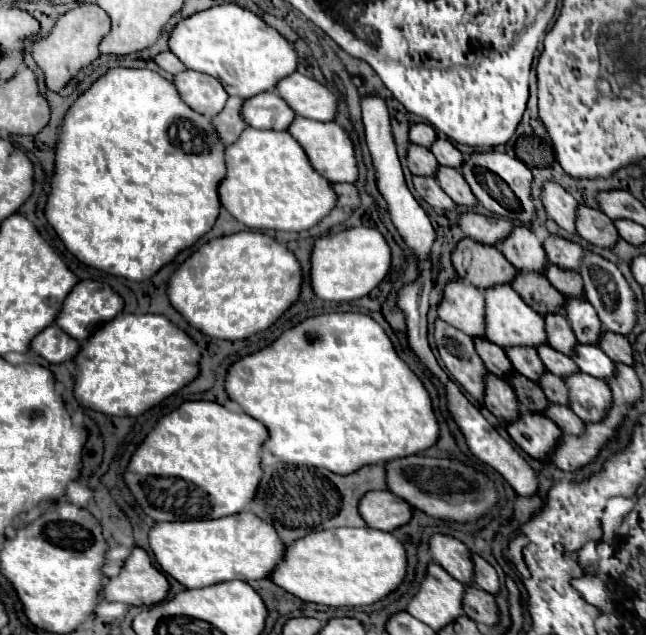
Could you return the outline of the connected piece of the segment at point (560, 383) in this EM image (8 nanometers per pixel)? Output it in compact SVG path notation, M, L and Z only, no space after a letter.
M544 373L544 381L538 381L544 389L546 397L554 405L568 405L568 387L562 377L556 377L552 373Z

